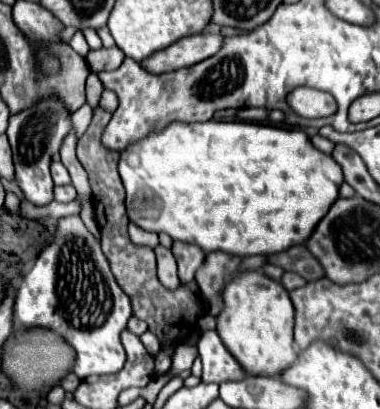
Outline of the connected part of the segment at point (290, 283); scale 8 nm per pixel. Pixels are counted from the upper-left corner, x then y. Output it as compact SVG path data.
M285 272L285 274L283 274L283 278L281 278L281 284L291 292L293 288L305 286L305 284L307 284L307 280L305 280L305 278L301 278L301 276L299 276L299 274L295 274L295 272Z

